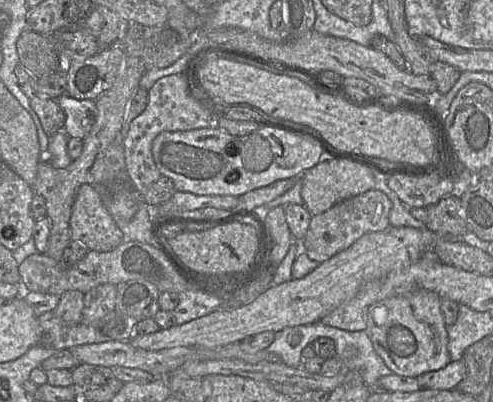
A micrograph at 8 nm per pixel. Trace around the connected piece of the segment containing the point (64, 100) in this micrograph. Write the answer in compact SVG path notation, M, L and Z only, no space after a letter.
M69 94L57 99L65 113L65 132L69 137L84 139L91 131L97 117L95 100L78 100Z

